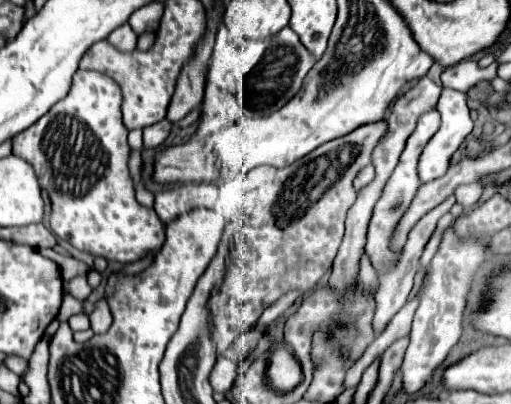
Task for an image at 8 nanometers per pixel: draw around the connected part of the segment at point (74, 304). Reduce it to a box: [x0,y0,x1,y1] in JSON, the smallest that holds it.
[56,293,84,323]

